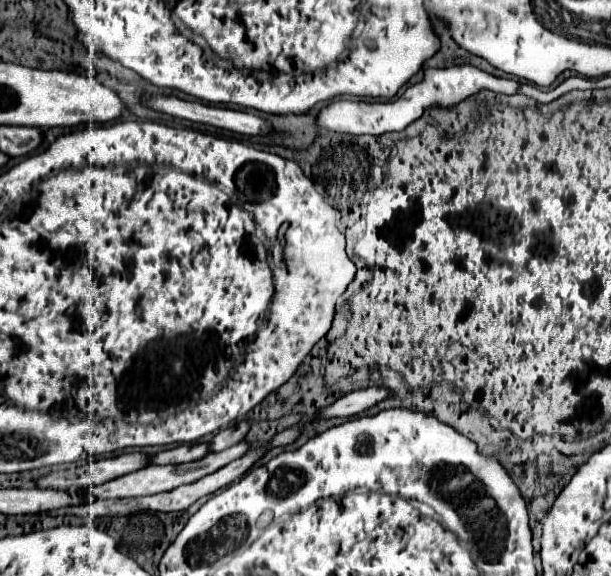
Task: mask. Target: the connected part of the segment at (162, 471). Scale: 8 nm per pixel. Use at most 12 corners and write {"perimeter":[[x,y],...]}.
{"perimeter":[[240,441],[218,455],[148,465],[90,489],[98,499],[172,491],[218,471],[250,449]]}

